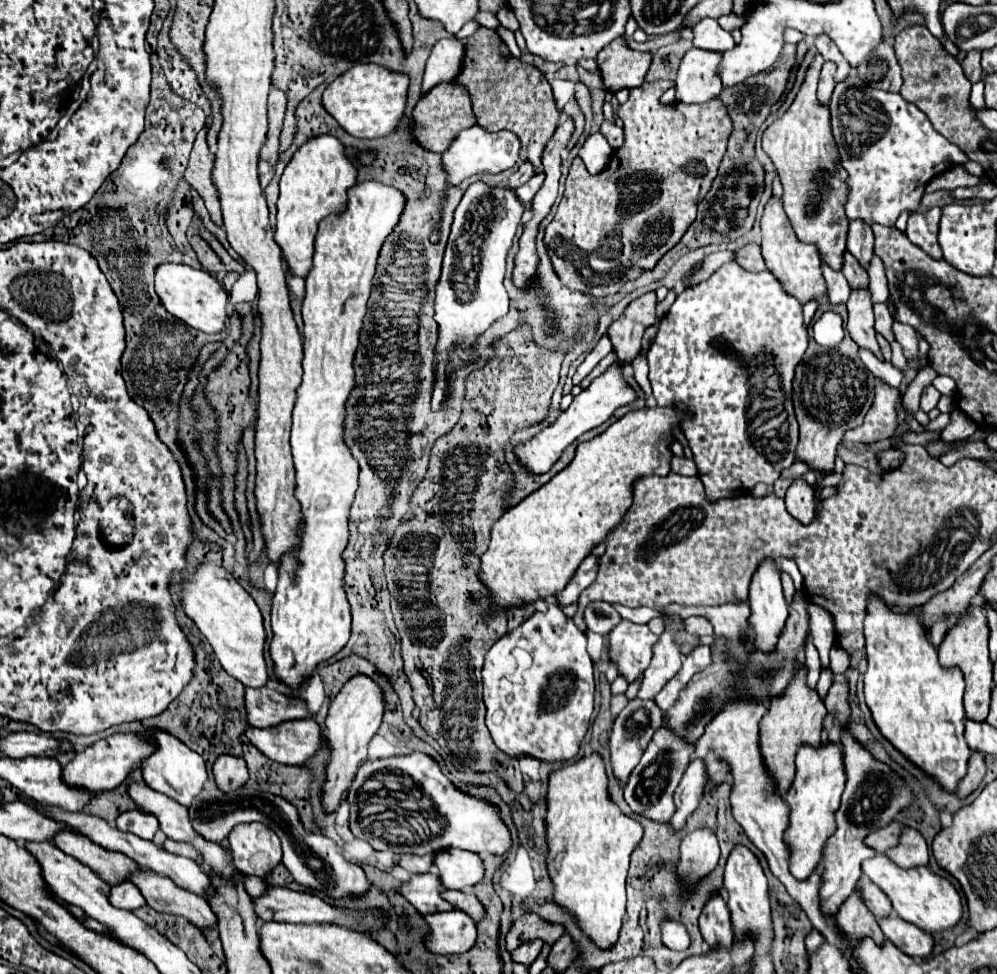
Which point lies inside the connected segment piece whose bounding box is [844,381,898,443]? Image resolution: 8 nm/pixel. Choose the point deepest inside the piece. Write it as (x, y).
(880, 422)

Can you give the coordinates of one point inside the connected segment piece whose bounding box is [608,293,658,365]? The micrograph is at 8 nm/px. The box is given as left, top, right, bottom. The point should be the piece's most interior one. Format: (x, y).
(626, 334)

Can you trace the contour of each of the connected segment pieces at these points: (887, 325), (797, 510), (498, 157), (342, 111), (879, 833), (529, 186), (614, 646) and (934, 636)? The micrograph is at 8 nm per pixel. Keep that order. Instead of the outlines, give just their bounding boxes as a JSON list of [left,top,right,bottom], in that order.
[[874,305,894,341],[786,479,816,525],[442,127,520,187],[322,65,408,139],[864,823,902,853],[516,173,542,205],[608,621,658,683],[930,617,948,647]]

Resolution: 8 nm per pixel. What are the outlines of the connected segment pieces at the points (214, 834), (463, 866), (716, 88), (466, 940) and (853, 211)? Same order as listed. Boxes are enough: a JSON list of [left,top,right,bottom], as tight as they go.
[[188,787,368,901],[434,849,484,891],[676,47,722,103],[424,909,476,955],[830,75,968,227]]

